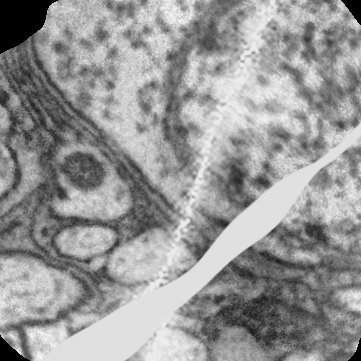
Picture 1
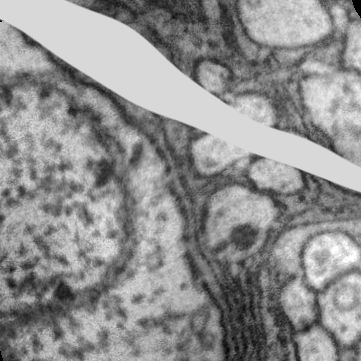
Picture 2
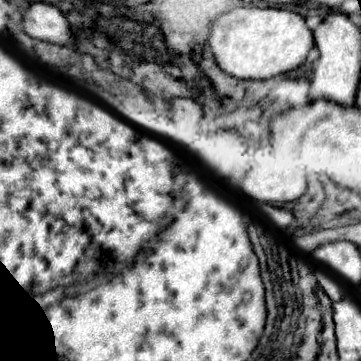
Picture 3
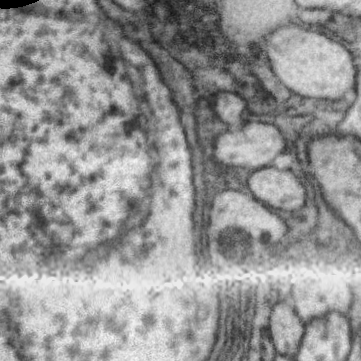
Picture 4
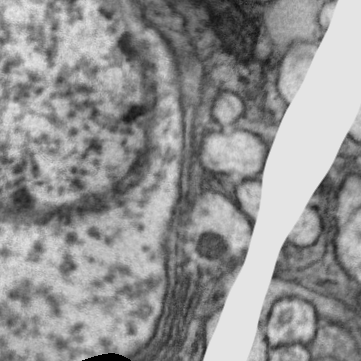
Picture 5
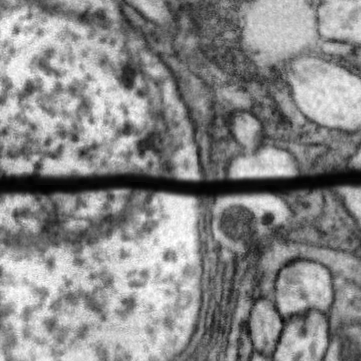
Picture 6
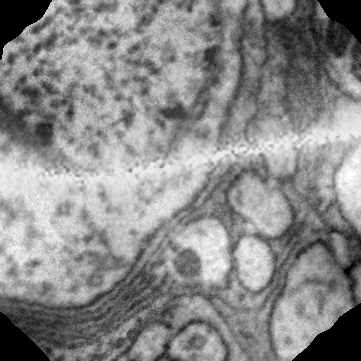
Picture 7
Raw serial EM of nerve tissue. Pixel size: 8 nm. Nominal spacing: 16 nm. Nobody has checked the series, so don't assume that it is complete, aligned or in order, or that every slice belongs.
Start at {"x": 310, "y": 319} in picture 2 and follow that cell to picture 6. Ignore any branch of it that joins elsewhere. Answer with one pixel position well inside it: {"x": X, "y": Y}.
{"x": 266, "y": 326}

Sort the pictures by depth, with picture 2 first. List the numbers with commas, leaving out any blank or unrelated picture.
2, 7, 5, 3, 1, 4, 6

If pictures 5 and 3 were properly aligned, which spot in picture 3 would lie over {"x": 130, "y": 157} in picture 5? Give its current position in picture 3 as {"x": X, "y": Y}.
{"x": 161, "y": 168}

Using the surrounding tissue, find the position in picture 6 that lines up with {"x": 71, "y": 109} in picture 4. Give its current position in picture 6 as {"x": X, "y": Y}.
{"x": 86, "y": 125}

